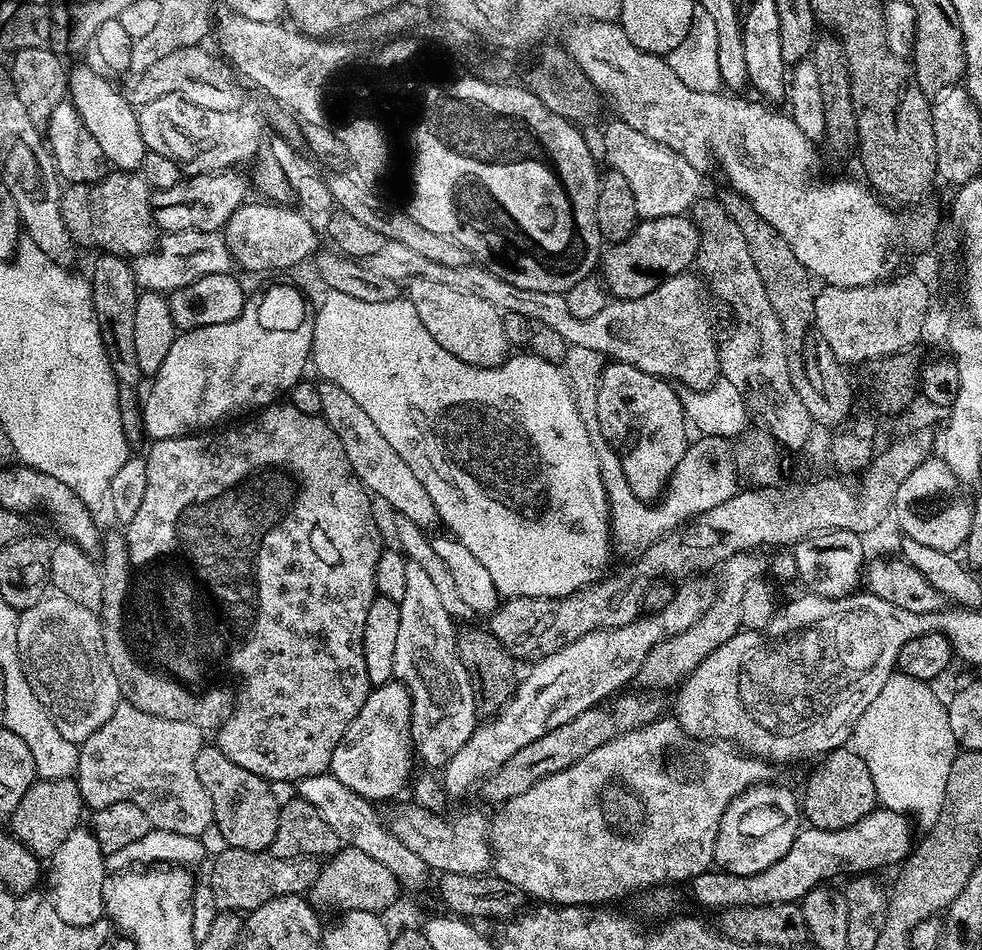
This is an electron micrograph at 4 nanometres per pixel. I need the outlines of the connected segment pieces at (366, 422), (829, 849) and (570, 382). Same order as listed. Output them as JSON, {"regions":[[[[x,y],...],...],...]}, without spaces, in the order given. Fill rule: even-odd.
{"regions":[[[[332,380],[319,381],[318,395],[322,397],[320,415],[330,426],[330,430],[338,434],[338,442],[342,442],[342,450],[346,450],[352,472],[365,489],[374,496],[380,496],[394,510],[393,513],[406,517],[418,527],[432,530],[436,524],[438,526],[442,517],[437,512],[429,491],[415,477],[413,468],[407,465],[406,460],[383,437],[381,428],[375,425],[366,410]]],[[[883,806],[863,816],[845,828],[822,830],[811,826],[801,827],[796,833],[790,850],[774,866],[753,876],[739,876],[723,870],[709,870],[698,874],[690,882],[692,892],[708,908],[731,910],[742,906],[763,904],[794,904],[803,901],[810,890],[832,882],[843,872],[852,874],[876,874],[879,868],[899,865],[907,859],[914,847],[909,817]]],[[[571,346],[567,349],[562,363],[562,371],[566,377],[567,387],[572,390],[572,403],[578,406],[583,427],[592,430],[588,434],[591,451],[596,453],[598,474],[604,483],[606,497],[606,512],[610,517],[610,535],[613,545],[624,552],[639,554],[649,548],[653,542],[665,536],[674,528],[679,528],[682,523],[680,512],[672,504],[661,503],[653,506],[651,503],[639,500],[626,480],[620,456],[616,449],[605,440],[599,429],[598,422],[598,386],[600,374],[604,370],[605,357],[594,350],[586,350],[586,346]],[[660,507],[661,508],[656,508]]]]}

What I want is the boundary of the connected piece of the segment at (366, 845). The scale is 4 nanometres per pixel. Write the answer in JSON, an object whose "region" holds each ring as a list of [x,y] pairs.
{"region":[[[330,772],[322,775],[312,775],[310,778],[297,781],[297,795],[308,802],[322,814],[334,834],[338,835],[343,845],[362,850],[370,858],[382,862],[394,873],[401,885],[411,884],[418,878],[418,866],[416,860],[420,859],[418,854],[407,849],[401,840],[391,832],[387,823],[382,822],[377,808],[371,801],[356,794],[348,786],[339,782]]]}

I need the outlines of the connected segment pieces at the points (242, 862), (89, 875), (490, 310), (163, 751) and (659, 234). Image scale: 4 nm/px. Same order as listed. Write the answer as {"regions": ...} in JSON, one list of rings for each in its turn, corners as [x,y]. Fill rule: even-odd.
{"regions":[[[[230,847],[215,856],[211,862],[213,864],[210,887],[216,899],[217,909],[241,914],[253,912],[258,906],[262,906],[279,896],[298,896],[307,893],[311,889],[312,883],[320,876],[321,870],[321,865],[312,858],[287,860],[272,855],[271,851],[251,852],[250,850],[238,850]]],[[[81,826],[74,829],[60,849],[50,858],[52,869],[47,869],[46,884],[48,880],[48,888],[50,899],[54,910],[58,910],[58,918],[62,918],[62,922],[70,922],[70,926],[78,926],[79,928],[89,928],[91,924],[96,924],[99,920],[105,919],[106,916],[106,880],[104,884],[104,860],[106,854],[102,850],[102,846],[98,846],[98,842],[92,837],[92,829],[88,826]]],[[[418,276],[407,281],[406,299],[412,303],[412,311],[422,326],[434,338],[437,348],[450,350],[461,364],[469,364],[477,370],[496,370],[505,363],[510,352],[506,330],[502,330],[500,309],[490,306],[482,298],[473,298],[471,294],[462,294],[446,282],[430,282],[430,278]]],[[[121,702],[112,719],[79,745],[74,778],[80,786],[85,805],[95,810],[114,806],[114,802],[134,802],[134,806],[142,806],[153,828],[161,828],[170,834],[201,837],[214,823],[212,799],[210,794],[206,794],[206,786],[198,782],[198,773],[194,770],[194,758],[198,758],[198,750],[206,743],[204,736],[202,729],[190,726],[190,722],[154,718],[154,714],[138,710],[138,706]]],[[[678,214],[643,219],[622,243],[605,249],[600,263],[605,285],[615,299],[640,298],[656,289],[663,280],[685,273],[695,263],[699,248],[700,232],[691,217]]]]}

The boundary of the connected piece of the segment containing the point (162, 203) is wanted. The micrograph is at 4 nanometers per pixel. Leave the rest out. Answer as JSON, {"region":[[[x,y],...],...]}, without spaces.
{"region":[[[240,170],[203,172],[197,176],[183,178],[169,189],[153,191],[152,213],[157,229],[164,234],[182,230],[220,232],[230,214],[234,214],[234,210],[238,210],[249,199],[249,177],[236,171]]]}

